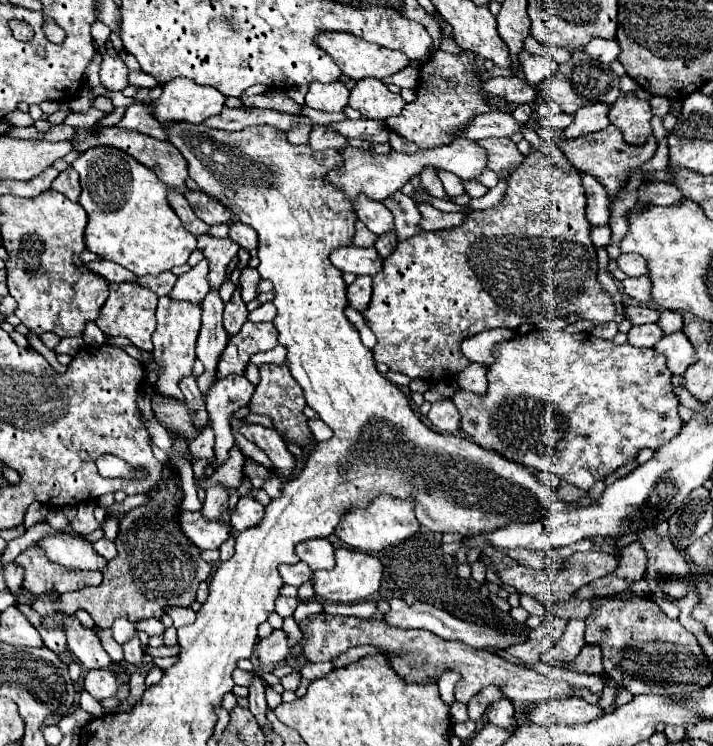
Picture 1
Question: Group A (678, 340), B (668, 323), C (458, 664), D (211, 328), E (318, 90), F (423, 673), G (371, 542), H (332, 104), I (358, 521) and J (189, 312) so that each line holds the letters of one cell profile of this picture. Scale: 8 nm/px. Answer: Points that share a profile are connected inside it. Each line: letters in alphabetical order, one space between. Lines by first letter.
A
B
C F
D
E H
G I
J

